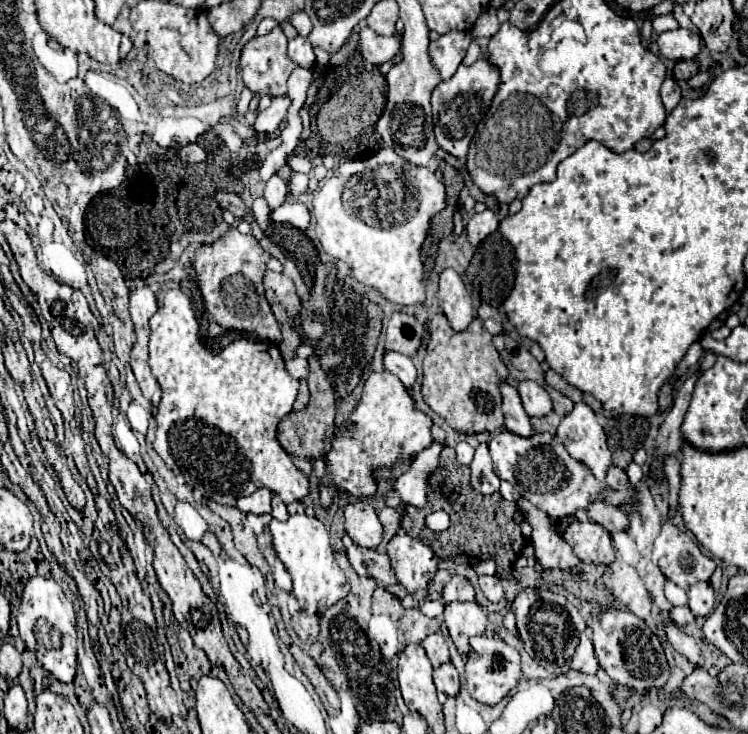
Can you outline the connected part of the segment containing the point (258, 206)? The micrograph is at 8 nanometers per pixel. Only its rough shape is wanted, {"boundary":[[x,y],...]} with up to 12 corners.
{"boundary":[[264,198],[254,200],[252,216],[268,236],[268,208]]}

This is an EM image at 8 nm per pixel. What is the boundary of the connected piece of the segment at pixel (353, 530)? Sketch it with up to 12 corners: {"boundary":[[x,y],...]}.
{"boundary":[[368,500],[344,510],[346,534],[374,550],[382,524]]}

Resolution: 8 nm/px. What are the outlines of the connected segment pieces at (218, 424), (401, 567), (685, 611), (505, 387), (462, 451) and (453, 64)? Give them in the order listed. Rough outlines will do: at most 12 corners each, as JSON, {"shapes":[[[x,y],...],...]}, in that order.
{"shapes":[[[190,296],[150,318],[154,450],[192,490],[284,504],[310,482],[276,438],[280,350],[206,350]],[[404,530],[388,542],[398,582],[426,588],[438,564],[428,544]],[[688,606],[670,612],[678,626],[694,624],[694,614]],[[500,386],[506,430],[530,438],[534,428],[522,408],[518,390]],[[466,440],[456,446],[460,464],[470,464],[474,448]],[[448,32],[430,42],[442,80],[454,76],[472,36]]]}

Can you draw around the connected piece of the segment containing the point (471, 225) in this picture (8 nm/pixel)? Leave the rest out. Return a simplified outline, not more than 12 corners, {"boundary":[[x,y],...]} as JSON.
{"boundary":[[494,210],[474,214],[466,224],[472,246],[498,228]]}

